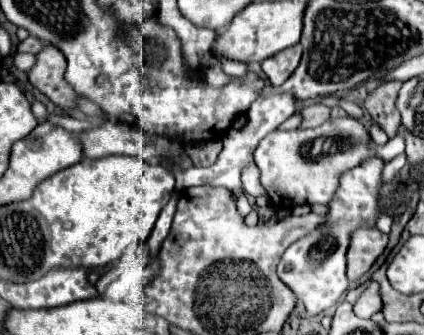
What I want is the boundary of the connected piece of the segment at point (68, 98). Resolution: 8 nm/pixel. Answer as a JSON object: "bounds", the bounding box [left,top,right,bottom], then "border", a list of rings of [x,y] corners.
{"bounds":[28,46,78,108],"border":[[[46,46],[38,54],[36,66],[30,68],[28,78],[56,106],[74,108],[76,106],[74,100],[78,98],[78,94],[74,94],[74,90],[70,90],[70,86],[66,86],[64,68],[66,68],[66,60],[62,58],[62,54],[58,54],[58,50],[54,50],[54,46]]]}

